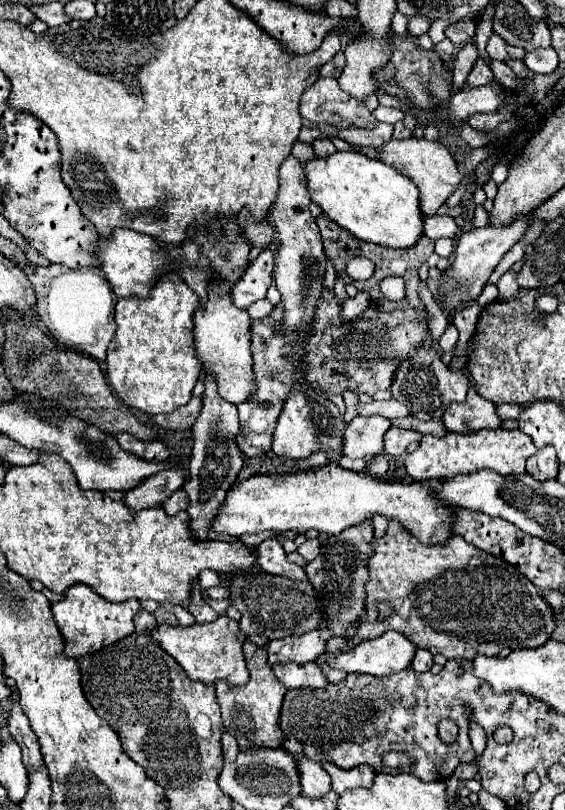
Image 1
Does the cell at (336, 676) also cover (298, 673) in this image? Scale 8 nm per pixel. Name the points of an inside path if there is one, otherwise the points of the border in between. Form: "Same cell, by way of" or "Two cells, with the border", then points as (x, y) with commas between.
Two cells, with the border (315, 662), (316, 664), (319, 664), (320, 670), (322, 670), (324, 676), (326, 676), (329, 683)

